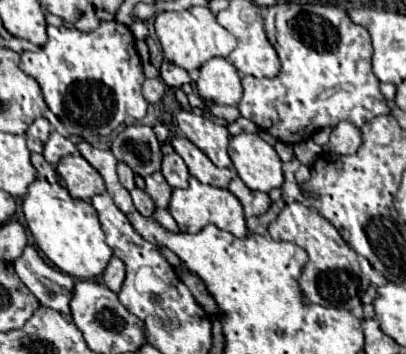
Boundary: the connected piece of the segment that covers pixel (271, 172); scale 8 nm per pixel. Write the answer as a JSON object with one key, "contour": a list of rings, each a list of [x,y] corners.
{"contour":[[[239,133],[231,137],[229,157],[241,181],[253,191],[269,193],[283,185],[281,159],[277,151],[257,133]]]}

